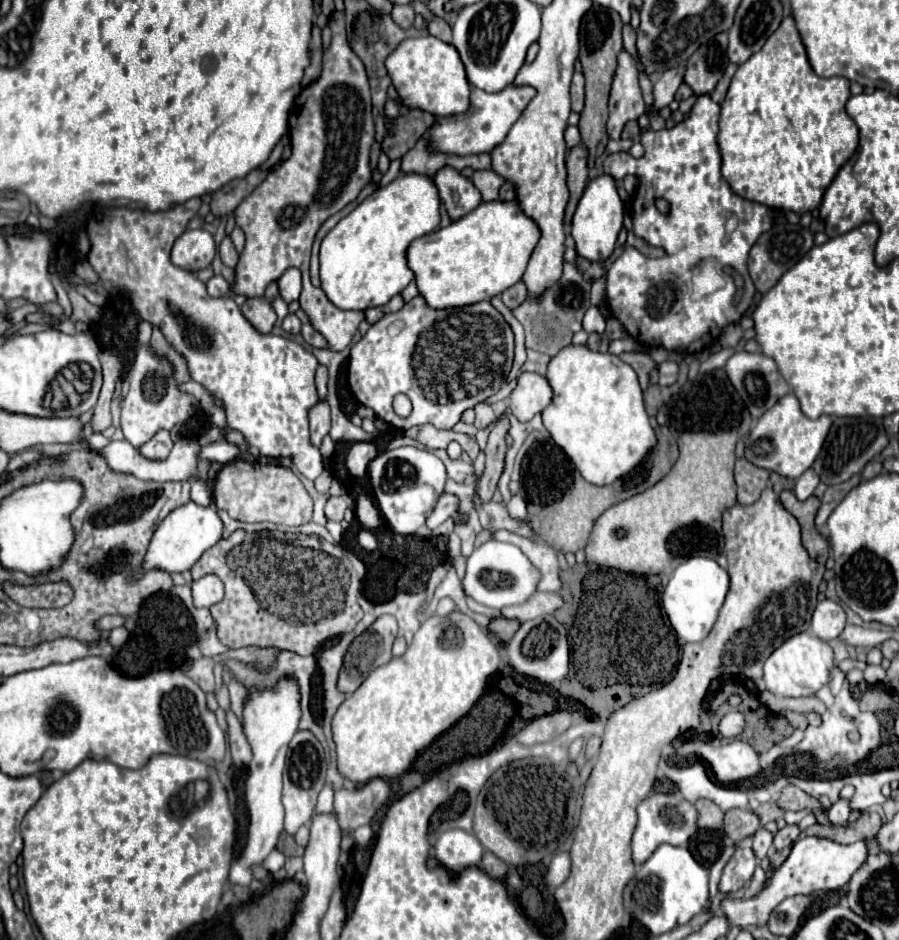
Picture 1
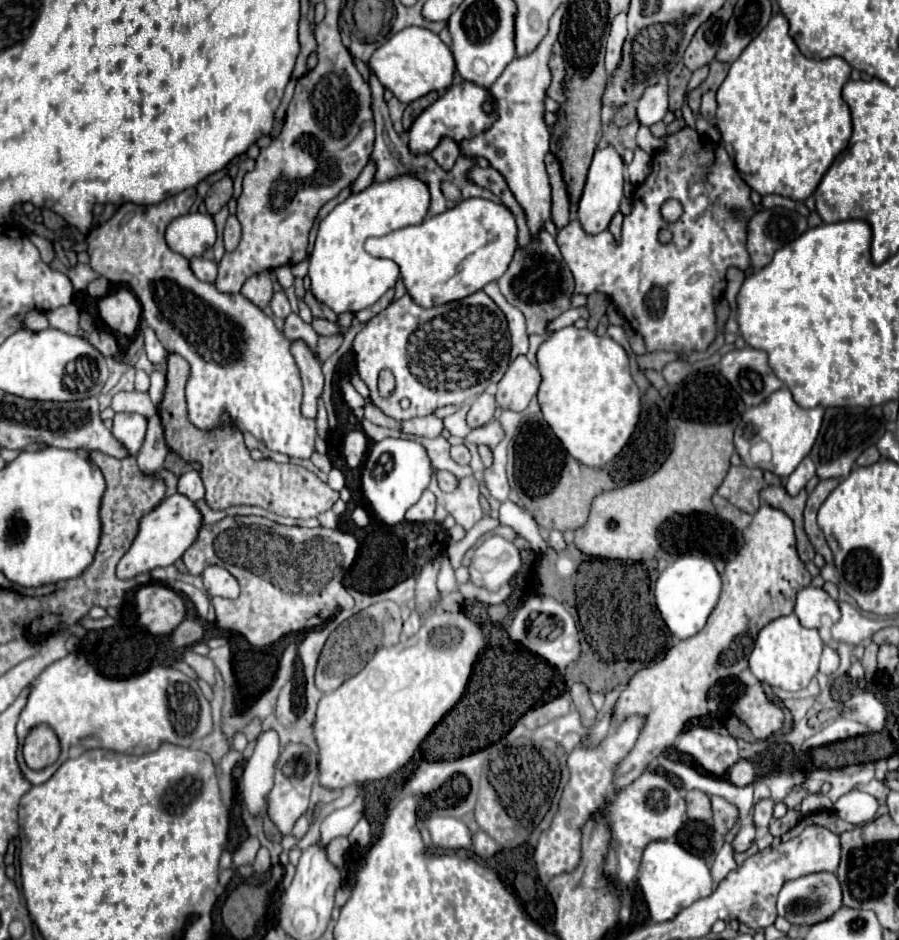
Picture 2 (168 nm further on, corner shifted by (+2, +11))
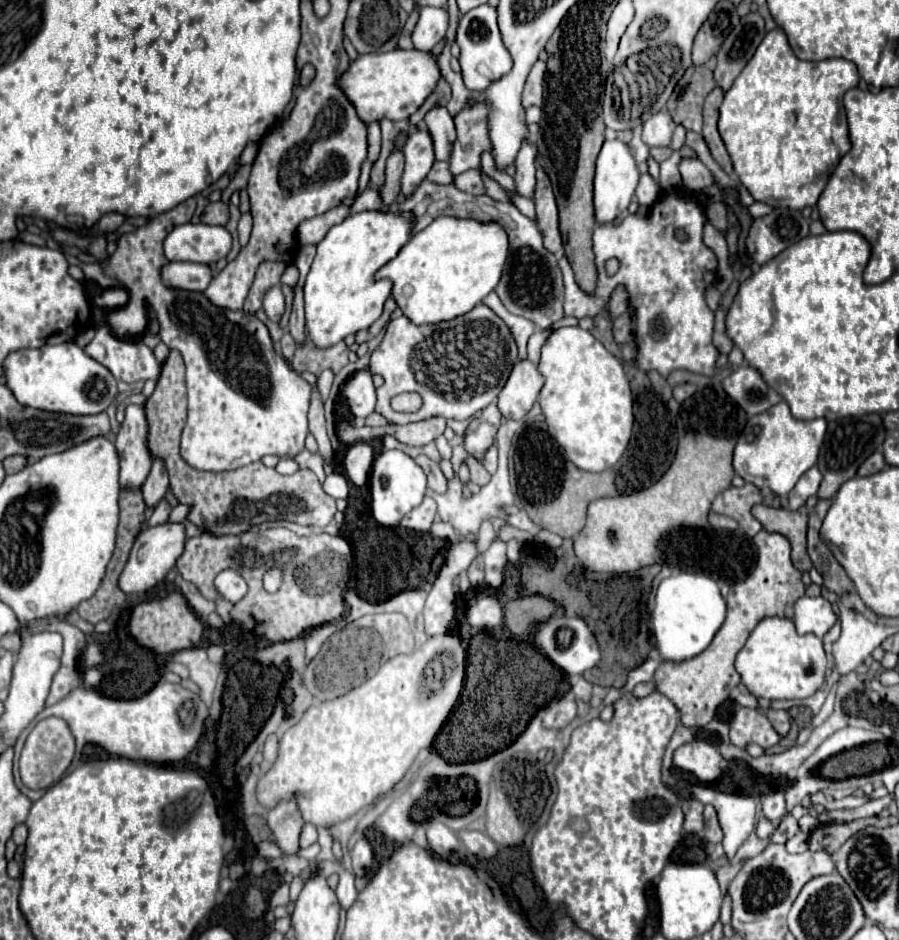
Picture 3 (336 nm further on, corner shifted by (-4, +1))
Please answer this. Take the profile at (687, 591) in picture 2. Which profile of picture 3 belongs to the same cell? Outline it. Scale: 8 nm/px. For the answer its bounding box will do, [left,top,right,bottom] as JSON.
[652,572,726,662]

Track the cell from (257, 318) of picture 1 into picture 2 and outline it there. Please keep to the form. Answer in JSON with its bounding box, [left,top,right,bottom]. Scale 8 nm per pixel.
[242,272,272,308]

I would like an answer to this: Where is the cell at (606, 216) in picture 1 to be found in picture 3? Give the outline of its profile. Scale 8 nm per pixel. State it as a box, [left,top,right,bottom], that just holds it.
[594,138,640,224]

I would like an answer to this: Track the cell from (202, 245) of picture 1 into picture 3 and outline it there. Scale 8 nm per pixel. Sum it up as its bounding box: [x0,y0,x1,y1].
[164,224,232,264]

